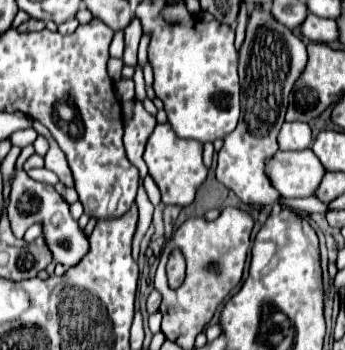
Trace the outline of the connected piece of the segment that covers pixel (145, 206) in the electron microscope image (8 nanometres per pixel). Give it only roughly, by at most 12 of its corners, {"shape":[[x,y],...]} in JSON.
{"shape":[[143,181],[135,199],[139,218],[132,241],[132,257],[139,258],[142,238],[150,227],[154,206]]}

